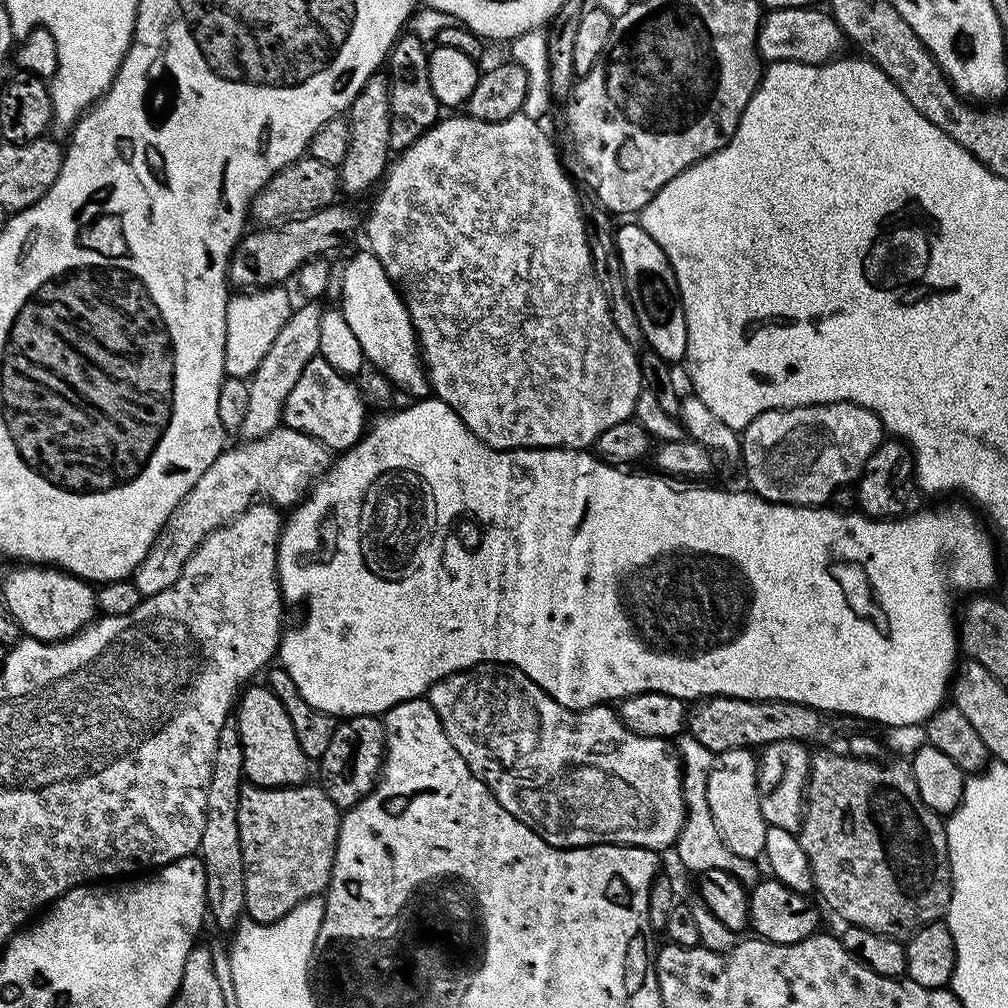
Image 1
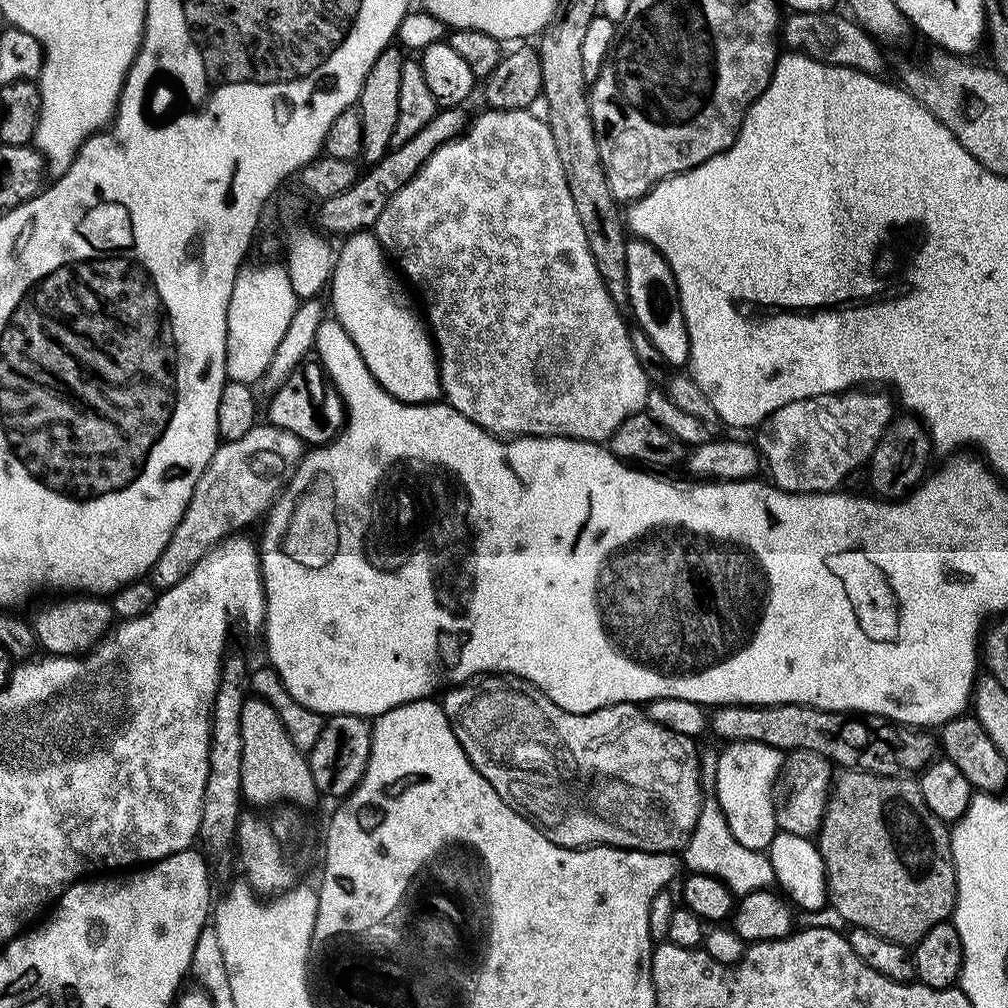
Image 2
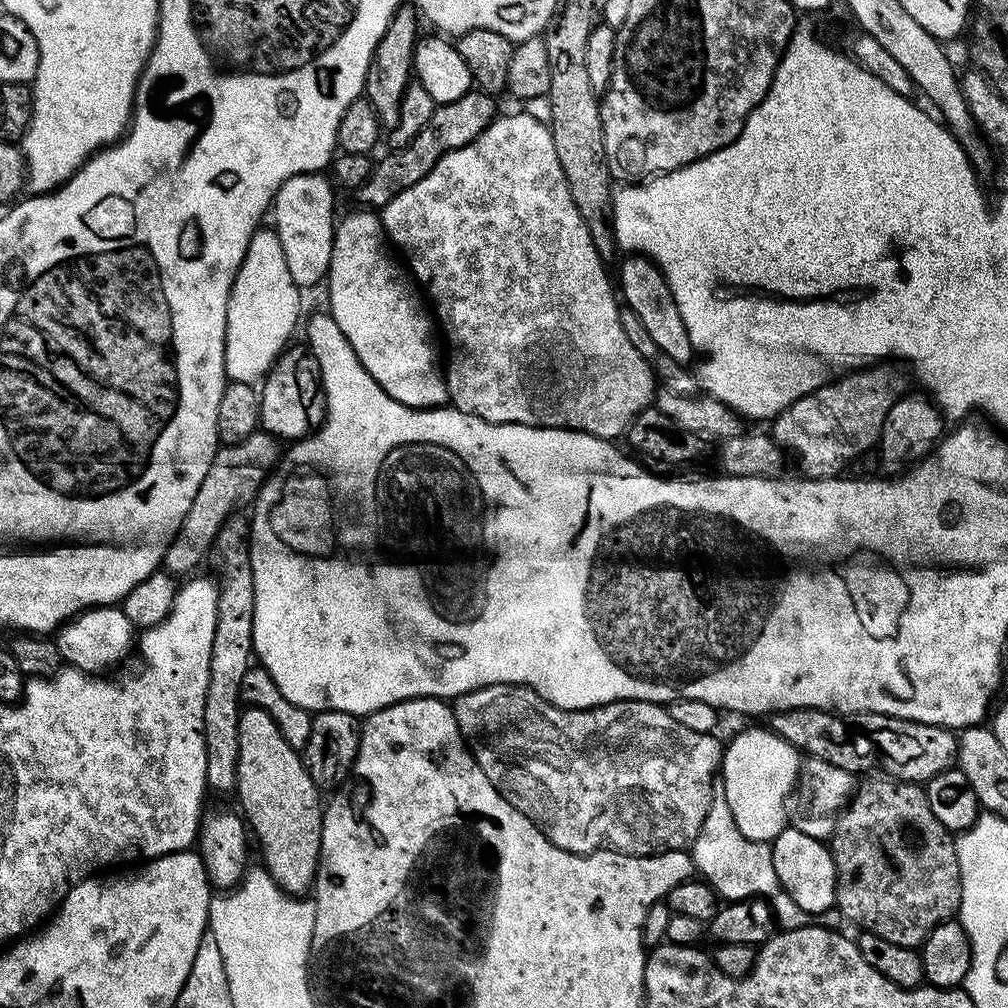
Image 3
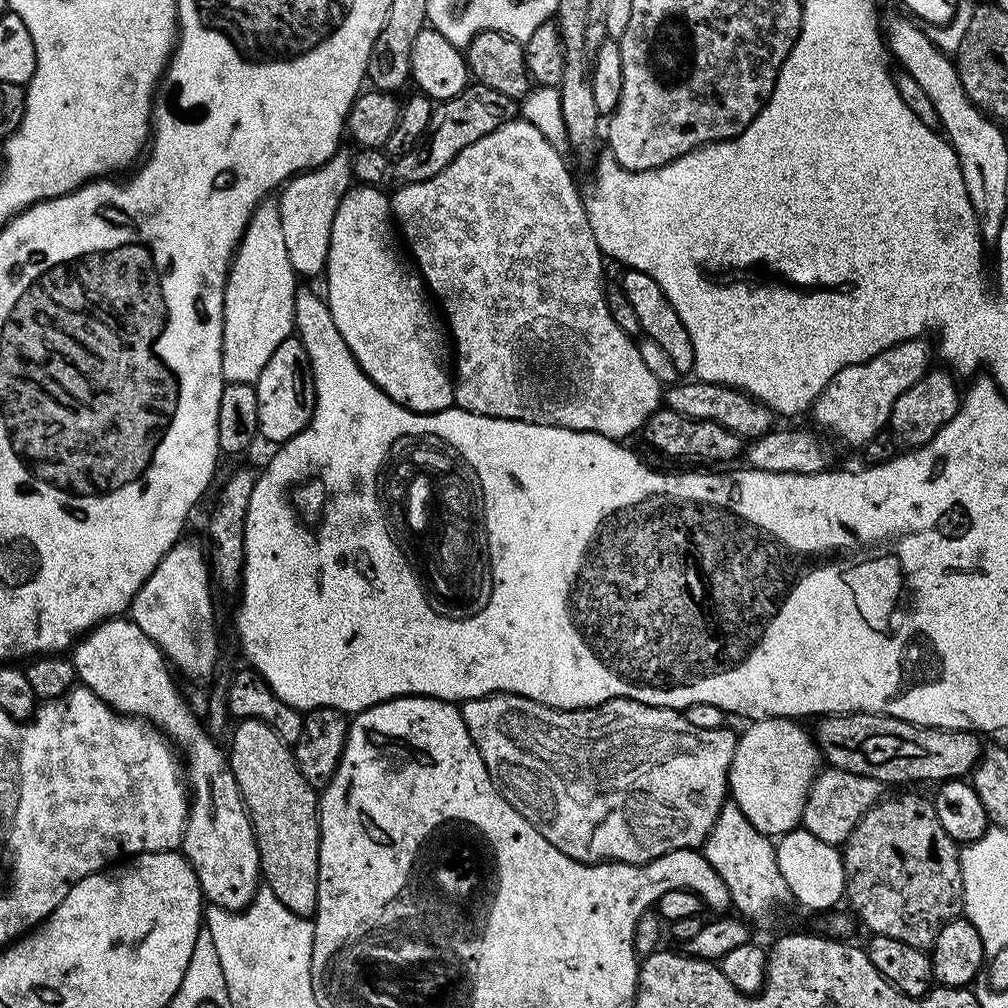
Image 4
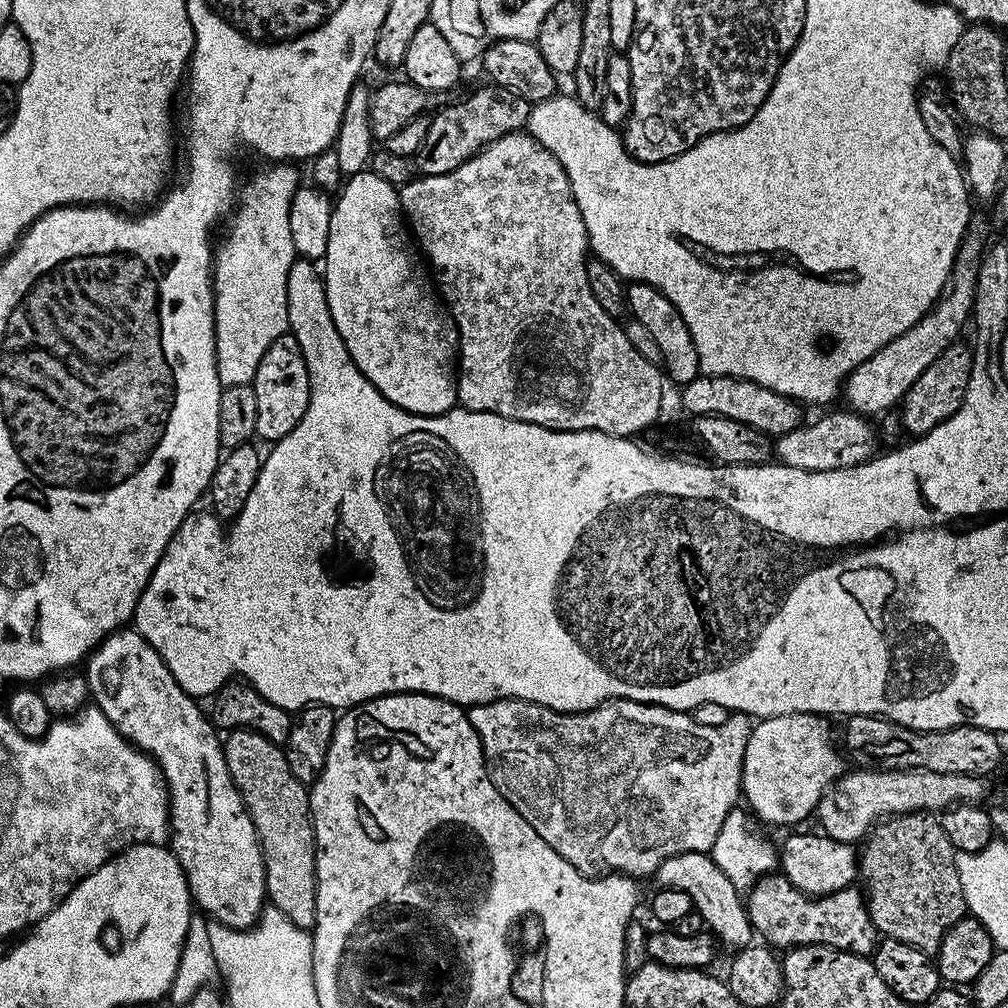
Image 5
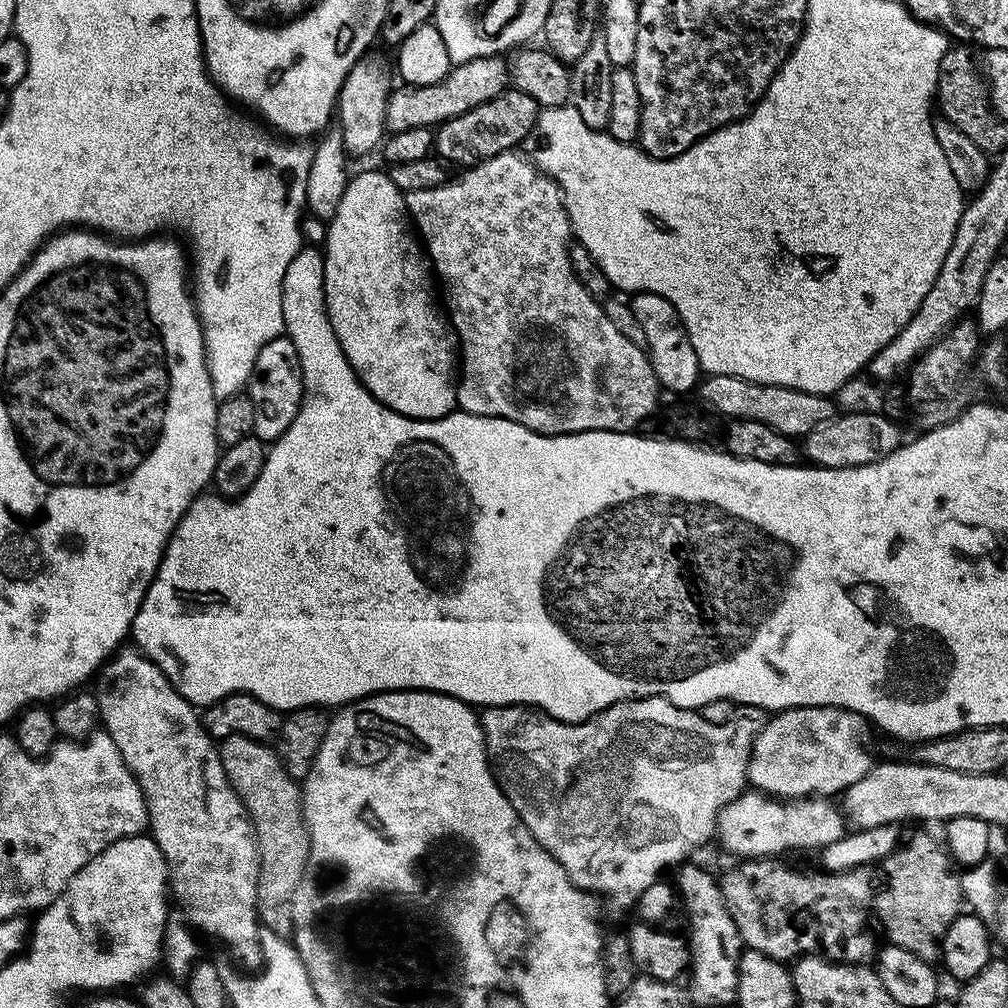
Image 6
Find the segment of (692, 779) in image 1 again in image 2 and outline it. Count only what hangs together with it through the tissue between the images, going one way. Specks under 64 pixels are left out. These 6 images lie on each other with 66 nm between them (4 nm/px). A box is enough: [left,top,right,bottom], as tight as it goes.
[682,748,775,898]

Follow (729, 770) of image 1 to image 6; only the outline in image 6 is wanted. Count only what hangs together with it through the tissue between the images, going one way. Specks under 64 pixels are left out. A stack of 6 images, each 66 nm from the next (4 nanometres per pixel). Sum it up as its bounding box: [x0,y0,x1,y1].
[748,707,874,799]

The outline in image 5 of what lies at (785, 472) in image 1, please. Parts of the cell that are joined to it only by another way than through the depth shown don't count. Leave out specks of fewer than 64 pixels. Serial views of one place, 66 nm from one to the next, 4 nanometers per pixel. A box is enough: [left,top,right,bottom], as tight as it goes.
[842,230,986,418]

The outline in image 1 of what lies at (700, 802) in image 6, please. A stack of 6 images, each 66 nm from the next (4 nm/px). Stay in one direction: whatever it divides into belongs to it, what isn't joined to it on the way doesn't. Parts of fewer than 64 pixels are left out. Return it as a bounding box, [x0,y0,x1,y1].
[426,662,685,849]

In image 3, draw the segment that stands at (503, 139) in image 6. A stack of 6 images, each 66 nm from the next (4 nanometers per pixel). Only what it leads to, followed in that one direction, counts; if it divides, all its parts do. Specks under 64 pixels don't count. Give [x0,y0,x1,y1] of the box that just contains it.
[354,90,498,210]

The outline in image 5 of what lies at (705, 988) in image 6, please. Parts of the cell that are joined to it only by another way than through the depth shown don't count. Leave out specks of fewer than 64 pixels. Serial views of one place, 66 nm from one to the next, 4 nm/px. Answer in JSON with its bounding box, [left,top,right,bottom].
[658,852,754,950]

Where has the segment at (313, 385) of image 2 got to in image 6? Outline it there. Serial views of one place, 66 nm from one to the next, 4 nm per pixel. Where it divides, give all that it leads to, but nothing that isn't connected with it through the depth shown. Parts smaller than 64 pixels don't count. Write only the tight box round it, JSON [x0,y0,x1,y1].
[246,334,304,442]

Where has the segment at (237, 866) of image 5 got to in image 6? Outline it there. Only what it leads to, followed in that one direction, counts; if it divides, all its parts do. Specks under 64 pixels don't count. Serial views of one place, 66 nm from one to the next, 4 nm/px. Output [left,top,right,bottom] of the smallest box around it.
[94,646,266,970]

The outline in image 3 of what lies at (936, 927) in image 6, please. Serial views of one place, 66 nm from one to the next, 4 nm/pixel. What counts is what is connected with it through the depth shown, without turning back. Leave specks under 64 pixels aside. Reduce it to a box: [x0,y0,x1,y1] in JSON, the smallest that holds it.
[830,778,962,949]

